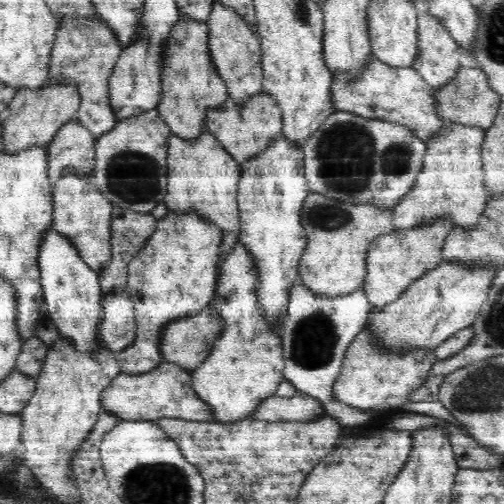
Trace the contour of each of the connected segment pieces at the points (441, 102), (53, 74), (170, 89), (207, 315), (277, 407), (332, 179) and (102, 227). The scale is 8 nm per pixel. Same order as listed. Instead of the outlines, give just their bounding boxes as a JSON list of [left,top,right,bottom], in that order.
[[433,67,501,130],[45,14,123,138],[157,16,228,139],[160,306,222,371],[250,393,326,422],[303,111,427,208],[52,166,113,274]]

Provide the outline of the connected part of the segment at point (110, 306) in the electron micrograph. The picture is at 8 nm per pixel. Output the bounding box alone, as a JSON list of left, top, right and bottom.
[100,290,137,351]

